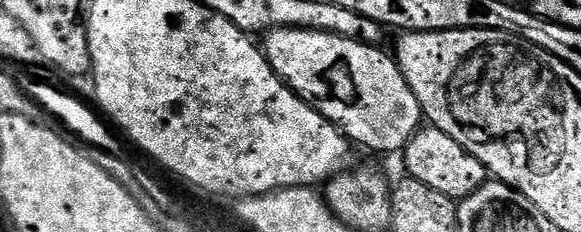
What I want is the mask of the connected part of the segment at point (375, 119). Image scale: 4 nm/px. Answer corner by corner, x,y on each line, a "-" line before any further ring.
275,28
262,40
264,56
281,82
336,125
353,145
400,154
420,131
422,113
395,59
380,50
361,40
305,28

